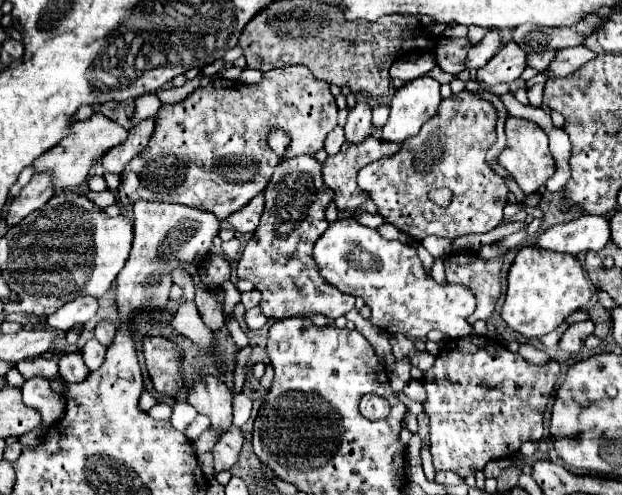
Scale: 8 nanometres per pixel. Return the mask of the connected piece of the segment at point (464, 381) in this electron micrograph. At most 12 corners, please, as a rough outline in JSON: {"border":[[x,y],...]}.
{"border":[[449,340],[421,380],[435,470],[543,438],[561,366]]}

